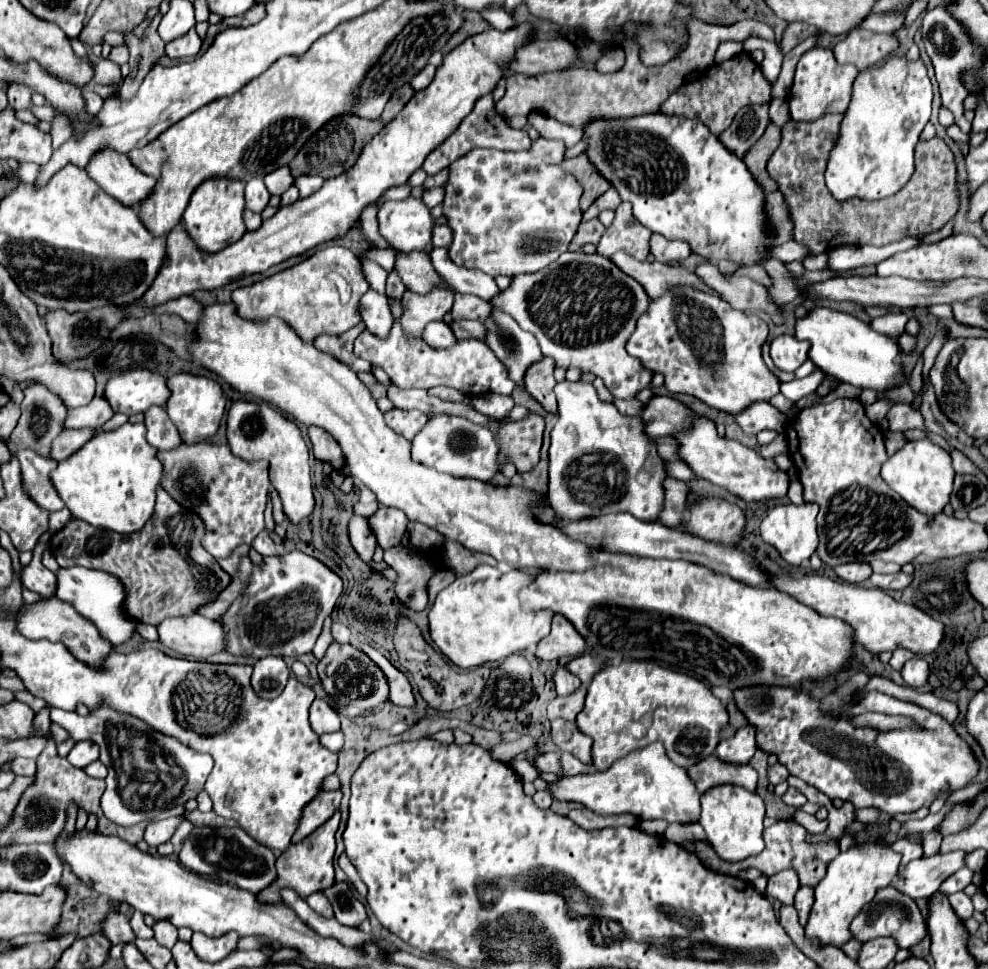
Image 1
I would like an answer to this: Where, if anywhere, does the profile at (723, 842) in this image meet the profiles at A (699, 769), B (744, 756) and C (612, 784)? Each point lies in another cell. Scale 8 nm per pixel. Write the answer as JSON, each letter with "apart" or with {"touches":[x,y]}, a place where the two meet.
{"A":{"touches":[729,784]},"B":"apart","C":{"touches":[700,808]}}

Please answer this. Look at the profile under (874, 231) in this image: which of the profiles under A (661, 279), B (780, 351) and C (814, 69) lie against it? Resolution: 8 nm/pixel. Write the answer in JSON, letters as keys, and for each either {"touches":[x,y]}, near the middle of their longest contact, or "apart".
{"A":"apart","B":"apart","C":{"touches":[817,118]}}

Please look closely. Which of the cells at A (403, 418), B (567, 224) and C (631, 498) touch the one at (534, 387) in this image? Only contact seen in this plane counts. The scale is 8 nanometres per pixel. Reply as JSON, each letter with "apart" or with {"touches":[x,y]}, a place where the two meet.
{"A":"apart","B":"apart","C":{"touches":[555,397]}}

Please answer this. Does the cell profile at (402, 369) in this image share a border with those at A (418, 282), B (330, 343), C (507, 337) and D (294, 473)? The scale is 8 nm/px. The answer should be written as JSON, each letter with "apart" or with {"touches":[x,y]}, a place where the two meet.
{"A":"apart","B":{"touches":[353,349]},"C":{"touches":[500,362]},"D":"apart"}

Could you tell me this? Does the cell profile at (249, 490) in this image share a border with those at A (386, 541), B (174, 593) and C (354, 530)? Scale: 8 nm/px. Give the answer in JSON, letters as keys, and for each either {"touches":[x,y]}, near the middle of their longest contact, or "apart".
{"A":"apart","B":{"touches":[195,514]},"C":"apart"}

